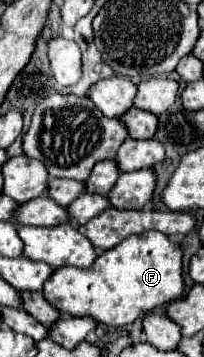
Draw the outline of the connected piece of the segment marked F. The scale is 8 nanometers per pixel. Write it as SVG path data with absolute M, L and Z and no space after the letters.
M145 231L123 239L117 247L101 253L89 269L59 267L43 285L43 297L71 317L93 317L103 325L129 325L157 305L183 295L181 249L159 231Z

